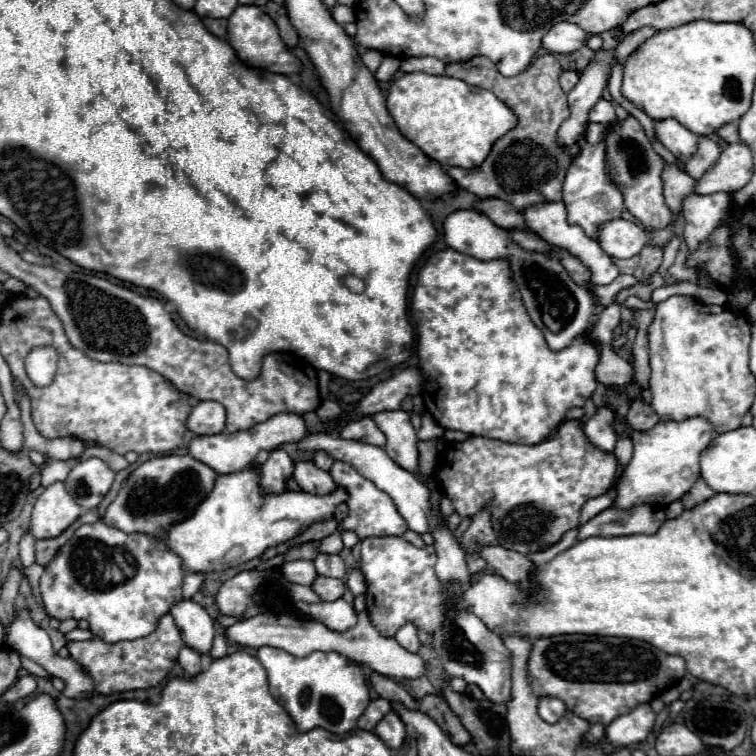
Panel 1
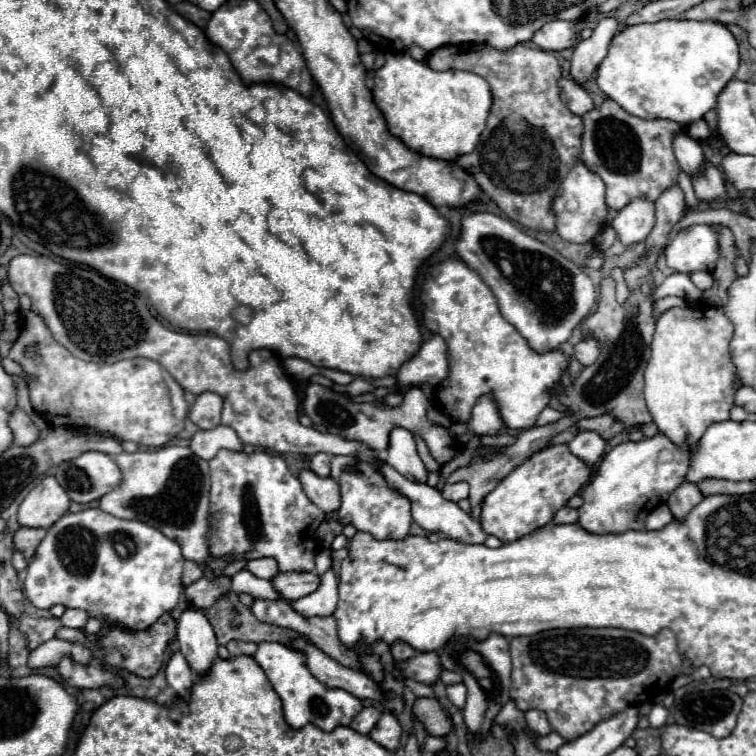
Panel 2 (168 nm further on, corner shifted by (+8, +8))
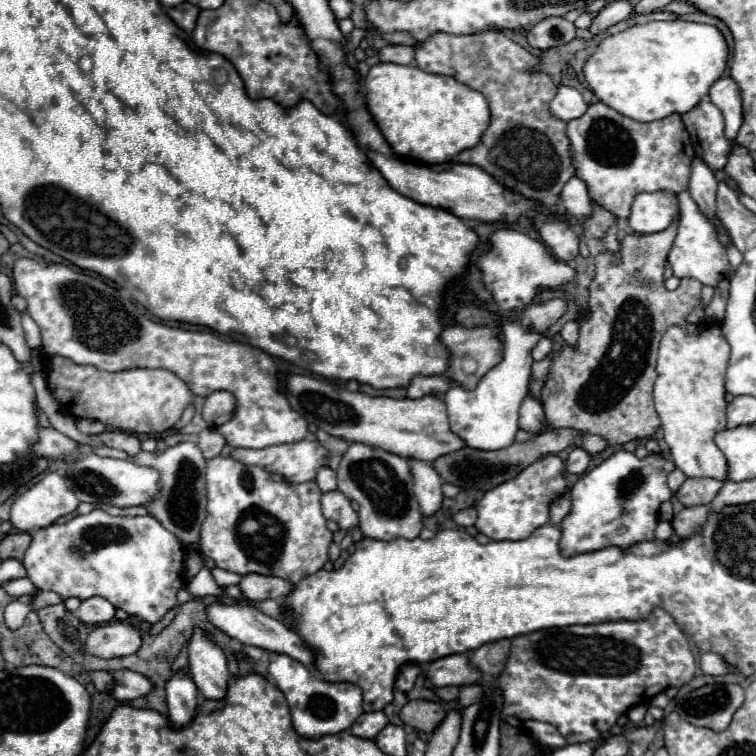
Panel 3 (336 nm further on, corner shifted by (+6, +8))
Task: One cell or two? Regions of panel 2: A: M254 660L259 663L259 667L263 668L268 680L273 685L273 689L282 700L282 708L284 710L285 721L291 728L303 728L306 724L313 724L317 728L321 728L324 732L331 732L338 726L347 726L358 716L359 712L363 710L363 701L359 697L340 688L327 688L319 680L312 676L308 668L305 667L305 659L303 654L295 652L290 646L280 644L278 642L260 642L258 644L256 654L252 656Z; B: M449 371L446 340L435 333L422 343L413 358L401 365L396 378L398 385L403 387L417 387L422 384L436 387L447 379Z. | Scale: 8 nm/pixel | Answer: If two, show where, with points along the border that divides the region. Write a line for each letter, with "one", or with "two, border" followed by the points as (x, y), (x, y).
A: one
B: one

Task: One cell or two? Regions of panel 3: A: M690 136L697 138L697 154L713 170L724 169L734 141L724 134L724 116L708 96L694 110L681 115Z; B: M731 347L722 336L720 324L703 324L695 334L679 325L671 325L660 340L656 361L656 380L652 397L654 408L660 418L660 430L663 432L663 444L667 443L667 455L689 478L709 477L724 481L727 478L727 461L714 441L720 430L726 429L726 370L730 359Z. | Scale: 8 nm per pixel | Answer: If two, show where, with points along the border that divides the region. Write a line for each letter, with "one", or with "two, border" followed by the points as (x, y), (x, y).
A: one
B: one

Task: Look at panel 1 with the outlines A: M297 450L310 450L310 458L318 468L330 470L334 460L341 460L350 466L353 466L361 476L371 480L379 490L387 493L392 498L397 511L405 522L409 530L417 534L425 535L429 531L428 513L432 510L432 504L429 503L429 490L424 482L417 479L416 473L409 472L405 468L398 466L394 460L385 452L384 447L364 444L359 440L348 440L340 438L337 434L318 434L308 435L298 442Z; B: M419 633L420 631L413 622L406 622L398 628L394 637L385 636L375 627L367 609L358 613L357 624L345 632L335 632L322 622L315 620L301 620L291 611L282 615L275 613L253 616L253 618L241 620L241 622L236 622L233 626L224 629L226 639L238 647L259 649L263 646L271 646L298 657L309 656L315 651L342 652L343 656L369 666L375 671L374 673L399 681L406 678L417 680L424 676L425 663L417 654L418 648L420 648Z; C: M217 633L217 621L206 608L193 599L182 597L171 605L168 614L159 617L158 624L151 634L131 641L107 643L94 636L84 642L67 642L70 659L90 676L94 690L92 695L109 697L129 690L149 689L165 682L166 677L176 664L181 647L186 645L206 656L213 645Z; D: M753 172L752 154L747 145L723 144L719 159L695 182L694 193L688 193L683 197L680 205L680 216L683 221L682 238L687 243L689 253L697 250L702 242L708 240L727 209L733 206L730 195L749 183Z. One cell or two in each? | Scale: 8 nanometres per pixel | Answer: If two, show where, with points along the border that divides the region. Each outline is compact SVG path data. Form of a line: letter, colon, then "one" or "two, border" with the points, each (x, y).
A: two, border (311, 454), (316, 449), (322, 448), (334, 459)
B: two, border (393, 637), (404, 647), (416, 653)
C: two, border (169, 613), (178, 628), (184, 644)
D: two, border (694, 193), (727, 193), (729, 195)

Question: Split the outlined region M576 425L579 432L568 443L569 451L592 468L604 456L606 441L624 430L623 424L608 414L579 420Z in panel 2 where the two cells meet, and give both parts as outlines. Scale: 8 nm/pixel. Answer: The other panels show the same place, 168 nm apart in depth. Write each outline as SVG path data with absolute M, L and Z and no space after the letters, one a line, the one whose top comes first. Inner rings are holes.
M603 414L593 418L579 420L577 431L591 431L601 436L603 440L611 440L616 434L624 430L623 424L611 415Z
M579 431L569 443L569 451L587 467L595 468L604 456L606 441L601 436L591 431Z

